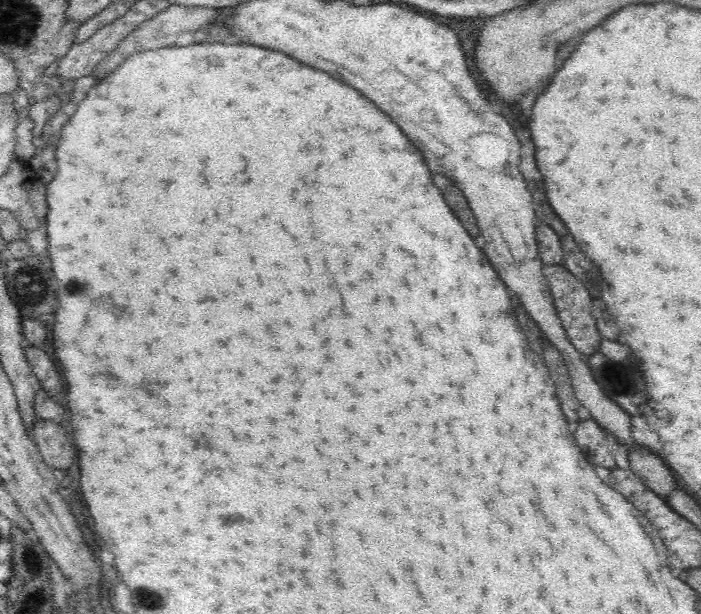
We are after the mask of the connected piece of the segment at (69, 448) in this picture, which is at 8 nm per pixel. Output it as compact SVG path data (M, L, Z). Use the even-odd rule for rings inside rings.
M38 419L30 435L39 448L43 461L55 473L60 474L74 464L76 452L74 446L68 442L62 424Z

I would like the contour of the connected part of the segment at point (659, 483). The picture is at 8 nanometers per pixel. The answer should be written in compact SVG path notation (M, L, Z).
M643 448L632 450L629 454L631 471L663 499L670 498L670 494L676 490L675 476L671 468L664 462L661 456L651 454Z

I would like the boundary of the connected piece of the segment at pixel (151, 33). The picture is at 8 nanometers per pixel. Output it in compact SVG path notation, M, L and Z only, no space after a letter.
M177 4L168 5L160 12L152 15L148 20L136 25L134 30L130 31L114 50L111 50L108 56L104 57L91 72L94 79L99 80L110 74L120 63L127 58L129 54L135 52L144 52L162 47L172 47L176 39L186 32L195 32L204 24L212 22L216 12L221 16L218 8L208 8L207 6L180 6Z

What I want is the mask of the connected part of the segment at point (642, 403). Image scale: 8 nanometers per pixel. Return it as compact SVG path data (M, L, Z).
M601 339L598 352L586 358L594 377L610 399L616 401L620 407L633 417L644 416L644 418L648 418L648 414L642 412L642 410L648 410L648 406L646 406L648 395L644 390L646 387L644 385L644 376L640 370L641 362L634 358L634 353L630 353L628 346Z

